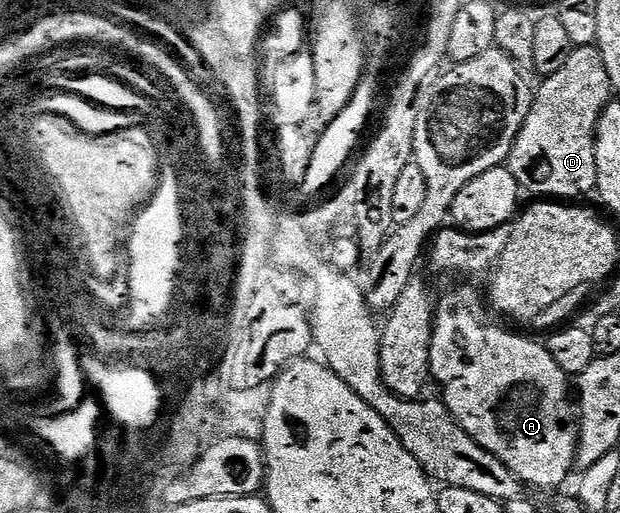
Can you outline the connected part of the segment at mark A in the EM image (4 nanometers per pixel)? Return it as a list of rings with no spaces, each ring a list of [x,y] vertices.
[[[453,288],[446,294],[442,300],[438,299],[435,304],[435,315],[433,317],[433,337],[431,338],[431,350],[429,351],[429,375],[439,387],[445,391],[443,402],[449,408],[449,413],[453,415],[459,422],[459,426],[463,426],[463,430],[467,430],[469,436],[475,438],[475,442],[479,442],[479,446],[483,446],[483,450],[487,450],[491,454],[495,454],[495,458],[499,458],[499,462],[503,462],[507,467],[515,473],[522,483],[529,484],[533,488],[557,488],[569,476],[569,471],[574,471],[577,463],[577,446],[579,443],[579,416],[575,411],[575,404],[569,401],[569,388],[571,392],[571,380],[566,376],[563,370],[559,370],[559,362],[555,362],[555,358],[551,358],[548,347],[544,343],[536,344],[533,340],[528,340],[525,336],[516,336],[513,332],[508,332],[505,328],[500,328],[497,324],[489,321],[489,316],[485,313],[486,301],[473,288]]]

